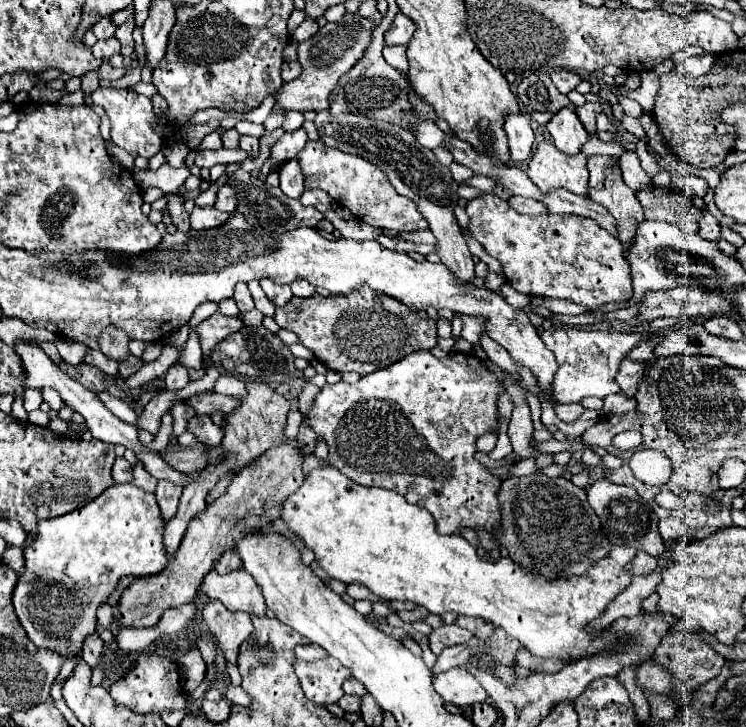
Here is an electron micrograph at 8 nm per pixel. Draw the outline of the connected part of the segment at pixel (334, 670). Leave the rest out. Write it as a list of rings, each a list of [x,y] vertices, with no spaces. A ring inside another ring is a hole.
[[[325,657],[313,663],[297,661],[295,673],[301,681],[305,695],[315,703],[337,703],[343,697],[343,681],[351,677],[347,667],[343,667],[333,657]]]

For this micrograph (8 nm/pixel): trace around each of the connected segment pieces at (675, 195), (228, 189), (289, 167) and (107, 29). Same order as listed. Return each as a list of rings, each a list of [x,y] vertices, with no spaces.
[[[649,187],[637,193],[639,203],[645,209],[645,219],[667,221],[683,229],[685,233],[697,233],[697,223],[701,219],[701,211],[693,205],[693,199],[675,189]]]
[[[225,185],[219,189],[215,207],[219,211],[227,211],[227,213],[233,213],[237,209],[237,197],[235,197],[235,189],[231,185]]]
[[[297,157],[295,159],[289,159],[287,163],[281,165],[279,169],[279,181],[281,181],[281,191],[287,195],[287,197],[301,197],[301,193],[305,191],[305,183],[303,183],[303,173],[299,169],[299,161]]]
[[[105,17],[105,19],[101,19],[97,25],[93,25],[93,33],[95,33],[97,39],[109,39],[109,37],[113,37],[115,29],[117,29],[117,27],[109,21],[109,17]]]

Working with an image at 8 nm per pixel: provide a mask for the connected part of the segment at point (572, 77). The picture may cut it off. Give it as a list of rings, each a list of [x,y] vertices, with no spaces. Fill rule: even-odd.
[[[559,69],[559,71],[553,71],[551,73],[551,79],[555,83],[555,87],[561,91],[561,93],[569,93],[573,91],[579,83],[581,83],[581,77],[575,73],[575,71],[569,71],[569,69]]]

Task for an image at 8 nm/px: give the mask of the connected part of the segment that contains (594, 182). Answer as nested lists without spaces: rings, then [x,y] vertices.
[[[591,155],[589,157],[589,185],[593,189],[603,189],[603,183],[605,183],[605,175],[607,175],[607,169],[613,169],[617,167],[619,159],[617,157],[611,157],[611,155]]]

